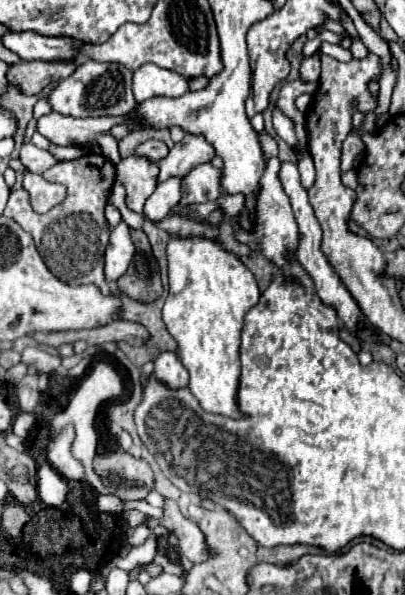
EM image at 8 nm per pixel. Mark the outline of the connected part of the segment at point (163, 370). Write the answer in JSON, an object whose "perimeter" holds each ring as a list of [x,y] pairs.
{"perimeter":[[[165,351],[155,359],[153,375],[159,383],[165,383],[167,387],[173,387],[173,389],[187,387],[187,383],[189,383],[187,369],[179,361],[177,353],[171,353],[171,351]]]}

